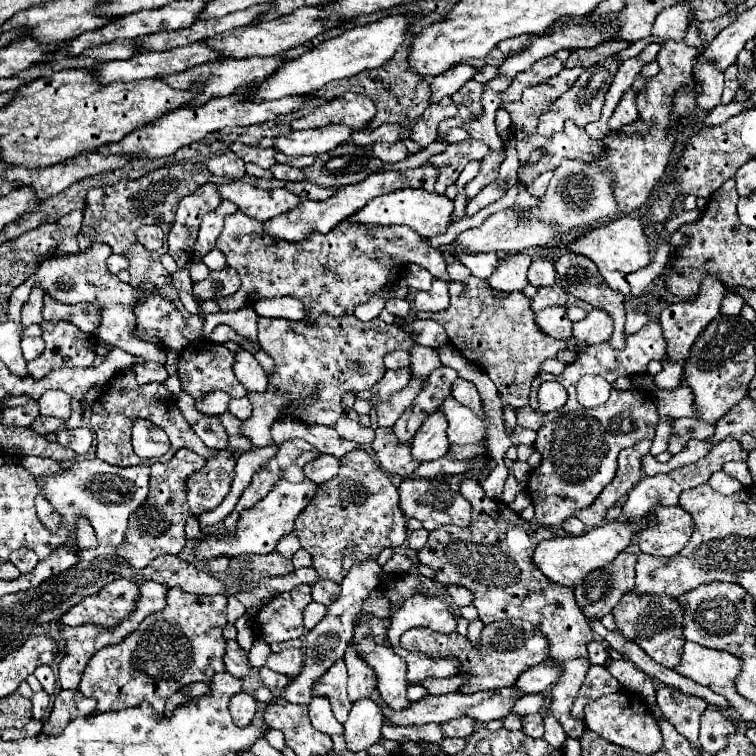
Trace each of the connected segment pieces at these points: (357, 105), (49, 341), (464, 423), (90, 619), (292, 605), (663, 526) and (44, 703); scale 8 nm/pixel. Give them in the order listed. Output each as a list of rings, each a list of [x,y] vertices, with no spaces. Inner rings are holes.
[[[344,93],[316,107],[310,115],[294,119],[292,129],[316,129],[328,123],[346,123],[350,127],[364,129],[366,123],[372,119],[372,115],[376,115],[376,107],[368,97]]]
[[[40,323],[46,341],[44,353],[28,363],[28,375],[34,379],[44,377],[48,371],[70,369],[70,367],[90,367],[96,357],[96,337],[80,331],[72,323]]]
[[[452,395],[444,401],[442,407],[448,419],[448,439],[452,445],[486,445],[486,419],[478,419],[468,407],[460,405]]]
[[[115,579],[104,587],[100,595],[82,599],[76,607],[70,607],[62,615],[64,625],[96,623],[102,627],[114,627],[134,611],[138,599],[138,585],[127,579]]]
[[[298,585],[288,593],[280,593],[268,605],[264,605],[258,615],[254,615],[258,633],[268,643],[302,637],[302,611],[310,601],[310,585]]]
[[[658,505],[652,513],[656,515],[658,523],[638,533],[640,551],[648,555],[658,555],[658,557],[676,555],[692,535],[692,529],[694,529],[692,517],[680,505],[676,507]]]
[[[34,693],[30,701],[34,705],[34,719],[44,719],[46,709],[48,709],[48,703],[50,703],[48,693]]]

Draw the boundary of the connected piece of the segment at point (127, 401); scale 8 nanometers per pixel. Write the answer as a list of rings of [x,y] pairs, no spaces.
[[[130,369],[120,371],[112,377],[108,387],[98,395],[96,403],[92,405],[92,433],[96,435],[96,457],[100,461],[118,465],[118,467],[130,467],[130,465],[146,465],[150,463],[150,459],[140,459],[134,451],[132,451],[132,443],[130,443],[130,435],[132,435],[132,425],[136,419],[148,419],[154,425],[162,427],[166,431],[166,435],[170,437],[170,451],[162,457],[158,457],[160,461],[170,461],[174,457],[174,453],[180,447],[192,447],[198,455],[202,455],[204,459],[216,455],[214,449],[208,449],[200,437],[192,431],[192,427],[188,425],[188,421],[182,417],[176,399],[172,395],[168,395],[166,387],[162,383],[148,383],[148,385],[138,385],[135,389],[135,375]]]

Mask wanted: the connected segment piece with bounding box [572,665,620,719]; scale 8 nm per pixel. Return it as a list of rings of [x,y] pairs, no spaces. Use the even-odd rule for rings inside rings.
[[[592,665],[586,673],[586,679],[572,703],[572,717],[582,719],[586,703],[600,699],[604,695],[620,691],[620,683],[610,675],[610,671],[604,665]]]

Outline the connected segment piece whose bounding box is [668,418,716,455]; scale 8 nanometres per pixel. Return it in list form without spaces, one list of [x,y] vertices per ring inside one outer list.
[[[680,418],[672,421],[672,431],[670,431],[670,441],[668,441],[668,451],[672,455],[680,453],[680,449],[686,447],[690,439],[704,441],[714,435],[714,425],[708,425],[704,421],[696,418]]]

